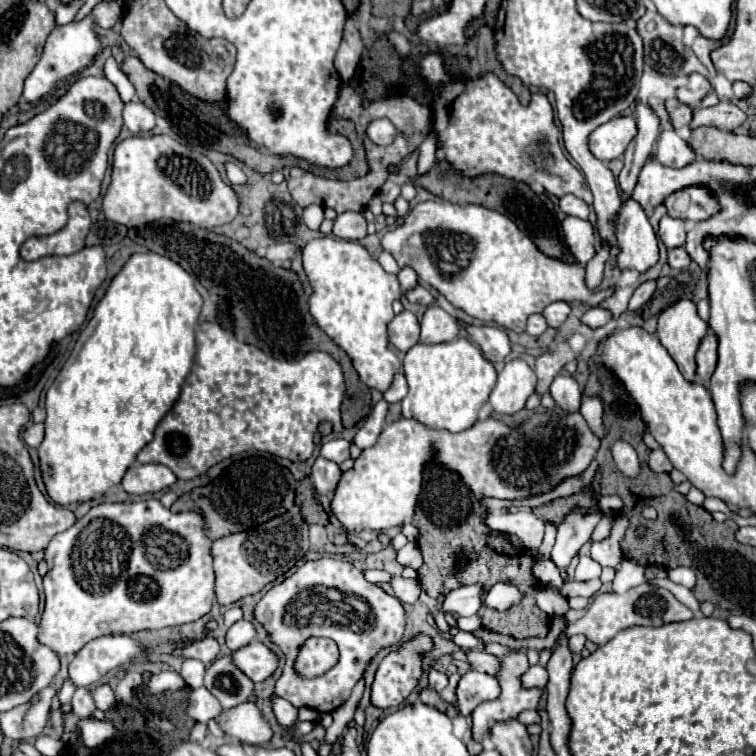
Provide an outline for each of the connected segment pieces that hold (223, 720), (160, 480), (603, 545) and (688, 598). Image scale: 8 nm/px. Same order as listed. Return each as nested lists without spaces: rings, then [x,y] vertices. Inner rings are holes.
[[[244,701],[236,707],[222,709],[222,713],[216,717],[216,723],[226,735],[246,745],[264,745],[274,735],[268,719],[252,701]]]
[[[134,463],[122,479],[124,491],[132,493],[132,495],[156,493],[156,491],[162,491],[174,483],[176,483],[176,475],[168,467],[150,465],[150,463],[148,465]]]
[[[614,517],[614,527],[612,527],[612,533],[608,539],[604,541],[596,541],[592,543],[592,559],[598,561],[602,567],[610,565],[610,567],[618,567],[622,563],[622,551],[620,551],[620,539],[624,535],[624,531],[628,529],[628,519],[624,517]]]
[[[654,579],[654,581],[650,581],[650,583],[670,589],[670,591],[674,593],[674,597],[676,597],[680,603],[684,603],[684,605],[686,605],[688,609],[692,609],[692,611],[698,611],[700,603],[696,601],[696,597],[694,597],[694,593],[692,593],[690,589],[686,589],[686,587],[682,587],[682,585],[676,585],[676,583],[668,581],[668,579]]]

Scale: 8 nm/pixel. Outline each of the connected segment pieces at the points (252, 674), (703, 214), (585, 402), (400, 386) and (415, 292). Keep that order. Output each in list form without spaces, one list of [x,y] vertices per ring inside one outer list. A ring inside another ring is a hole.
[[[250,643],[232,653],[232,663],[254,683],[258,683],[268,679],[274,673],[278,659],[266,645]]]
[[[690,185],[672,193],[666,201],[668,215],[678,219],[704,221],[720,211],[720,203],[708,185]]]
[[[582,395],[582,407],[580,413],[584,415],[584,419],[590,423],[590,427],[596,431],[598,437],[604,437],[604,427],[602,427],[602,413],[604,413],[604,403],[598,397],[588,397]]]
[[[396,373],[394,379],[392,379],[392,385],[390,389],[384,393],[384,399],[388,403],[394,403],[394,401],[402,401],[408,393],[408,383],[406,383],[406,377],[402,373]]]
[[[418,285],[416,289],[412,289],[412,291],[408,291],[406,293],[406,299],[410,301],[410,303],[420,303],[420,305],[426,305],[426,307],[430,307],[430,305],[434,305],[434,295],[426,289],[426,287],[422,287],[422,285]]]

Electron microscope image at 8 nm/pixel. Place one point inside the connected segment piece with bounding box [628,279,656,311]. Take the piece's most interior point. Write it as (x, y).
(642, 295)

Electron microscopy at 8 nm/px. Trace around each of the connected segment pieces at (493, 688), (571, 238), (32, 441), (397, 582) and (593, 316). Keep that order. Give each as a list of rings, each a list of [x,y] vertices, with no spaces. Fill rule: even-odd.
[[[468,671],[460,677],[460,683],[456,687],[458,693],[458,709],[462,715],[470,715],[474,707],[478,707],[482,701],[492,701],[500,697],[500,683],[492,675],[484,675],[480,671]]]
[[[566,217],[562,221],[562,233],[570,247],[570,253],[576,257],[580,265],[586,265],[596,253],[596,235],[594,225],[586,219]]]
[[[32,423],[30,427],[24,429],[24,441],[30,445],[30,447],[38,447],[44,439],[44,425],[42,423]]]
[[[394,577],[392,579],[392,587],[394,587],[394,595],[404,601],[404,603],[416,603],[422,589],[420,583],[416,579],[404,579],[404,577]]]
[[[592,307],[592,309],[588,309],[588,311],[582,315],[582,321],[584,321],[586,325],[590,325],[590,327],[600,327],[600,325],[608,323],[610,319],[612,319],[610,311],[600,309],[600,307]]]

